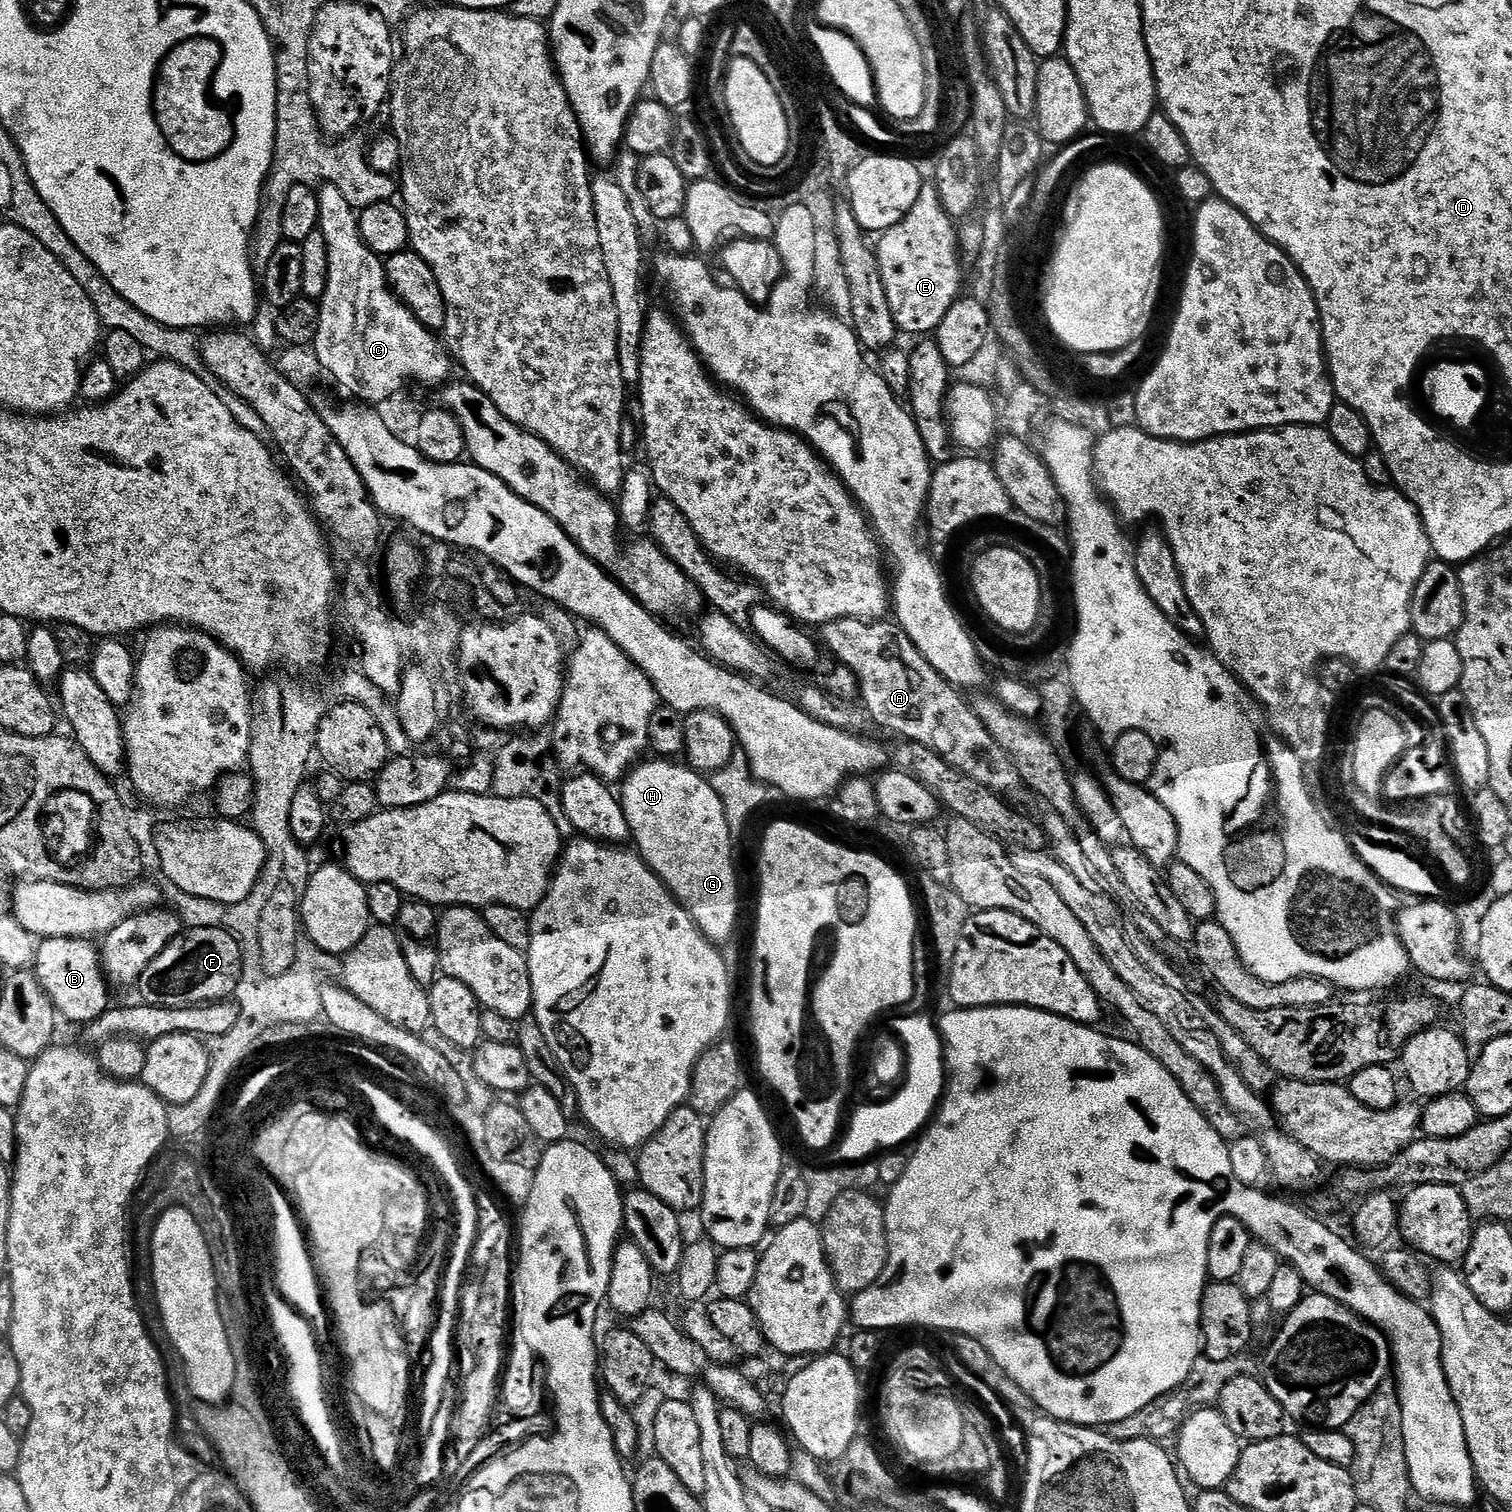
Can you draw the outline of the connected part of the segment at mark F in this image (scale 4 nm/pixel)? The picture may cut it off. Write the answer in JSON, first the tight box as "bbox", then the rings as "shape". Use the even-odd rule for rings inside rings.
{"bbox":[138,927,242,1008],"shape":[[[223,927],[192,928],[184,930],[174,937],[165,949],[142,972],[138,989],[139,999],[150,1006],[167,1008],[193,1008],[195,1004],[210,1004],[214,997],[227,1000],[235,993],[236,985],[241,978],[242,953],[240,941]]]}

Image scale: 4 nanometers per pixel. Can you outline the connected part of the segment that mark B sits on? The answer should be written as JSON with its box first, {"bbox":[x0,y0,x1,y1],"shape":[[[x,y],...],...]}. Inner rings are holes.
{"bbox":[34,939,110,1026],"shape":[[[48,939],[35,951],[34,973],[57,1013],[77,1026],[98,1018],[110,1006],[109,985],[103,972],[99,949],[89,939]]]}

